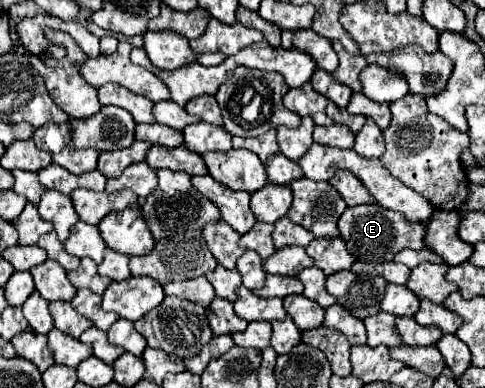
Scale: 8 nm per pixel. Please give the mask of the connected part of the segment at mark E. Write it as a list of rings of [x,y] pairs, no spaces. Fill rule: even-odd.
[[[377,204],[347,208],[339,218],[339,232],[347,244],[347,250],[359,262],[389,262],[403,248],[421,250],[425,246],[425,224],[409,222],[403,214]]]

